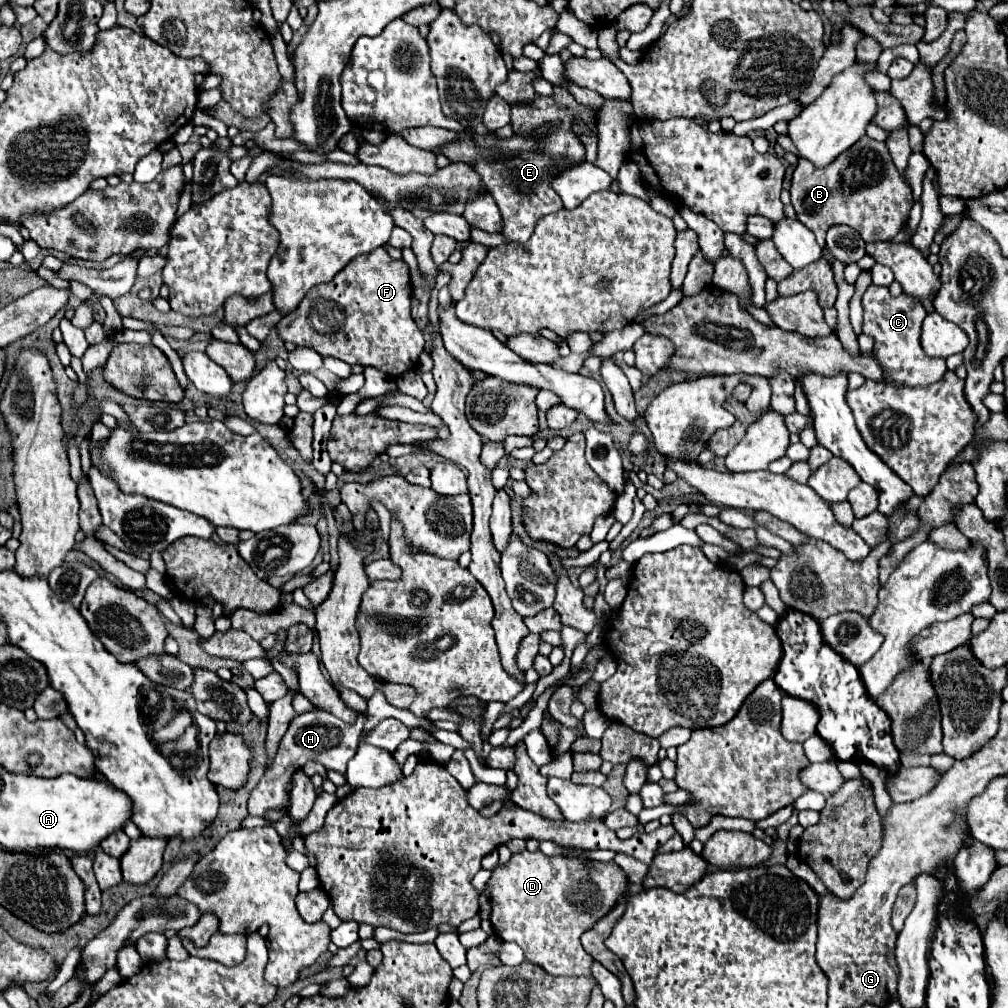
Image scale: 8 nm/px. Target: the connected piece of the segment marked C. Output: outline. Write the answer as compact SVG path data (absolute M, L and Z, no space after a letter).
M871 284L867 292L863 294L863 334L871 336L875 340L873 358L879 362L883 370L883 378L889 384L897 386L931 386L943 378L947 372L943 358L931 358L921 350L921 324L927 316L927 310L917 298L911 298L909 294L891 296L889 288Z

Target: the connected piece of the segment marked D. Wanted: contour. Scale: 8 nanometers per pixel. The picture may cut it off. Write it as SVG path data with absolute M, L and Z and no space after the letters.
M523 850L519 854L513 854L507 864L499 864L491 870L491 878L485 886L489 890L489 902L491 902L491 924L495 934L501 940L517 942L525 958L529 962L539 964L549 974L557 976L591 976L593 956L587 954L579 942L579 936L589 930L619 898L629 892L629 882L625 872L615 862L595 862L591 870L583 866L583 862L575 862L575 858L567 856L545 856L541 850L529 852Z

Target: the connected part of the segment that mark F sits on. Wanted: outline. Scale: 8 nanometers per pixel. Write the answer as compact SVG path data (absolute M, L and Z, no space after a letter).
M379 248L367 258L355 258L355 262L349 262L331 282L313 286L299 308L281 318L277 332L285 342L309 346L321 356L333 356L347 364L369 364L379 368L383 374L397 378L417 364L425 342L419 326L411 316L411 294L413 288L409 266L403 260L393 260L385 248Z

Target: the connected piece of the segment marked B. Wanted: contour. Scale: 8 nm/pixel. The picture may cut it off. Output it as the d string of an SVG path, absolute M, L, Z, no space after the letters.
M863 136L847 154L841 154L831 166L815 170L805 158L799 160L793 174L793 208L797 218L817 236L821 248L825 248L825 234L835 224L847 224L855 228L865 242L891 240L903 228L913 208L911 188L897 172L885 142Z

